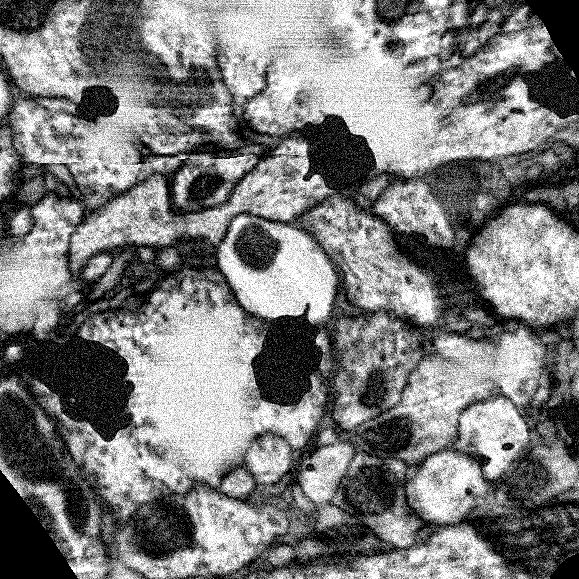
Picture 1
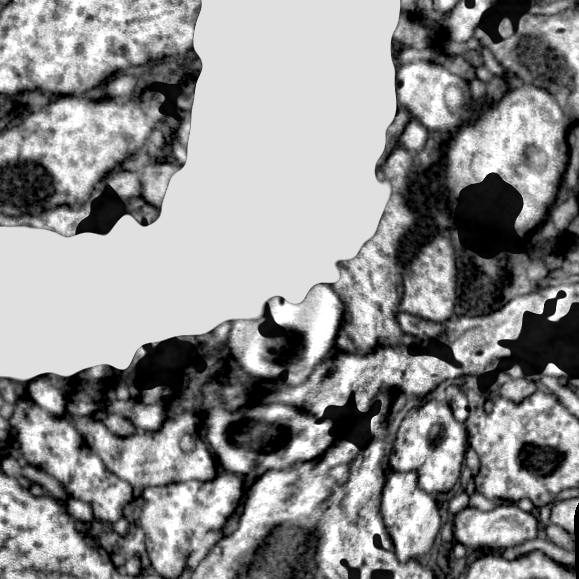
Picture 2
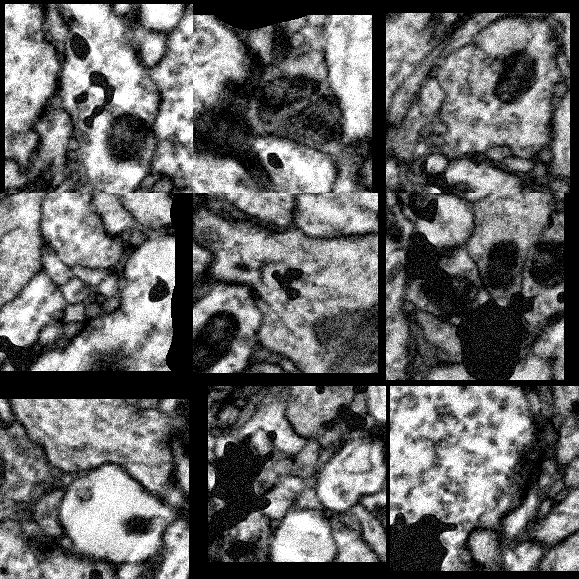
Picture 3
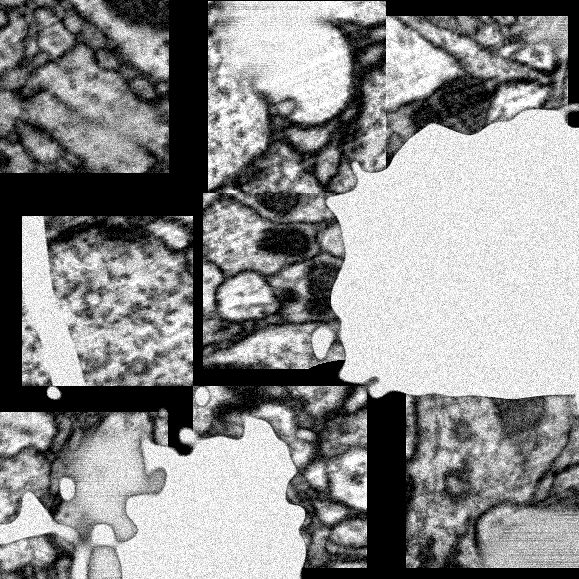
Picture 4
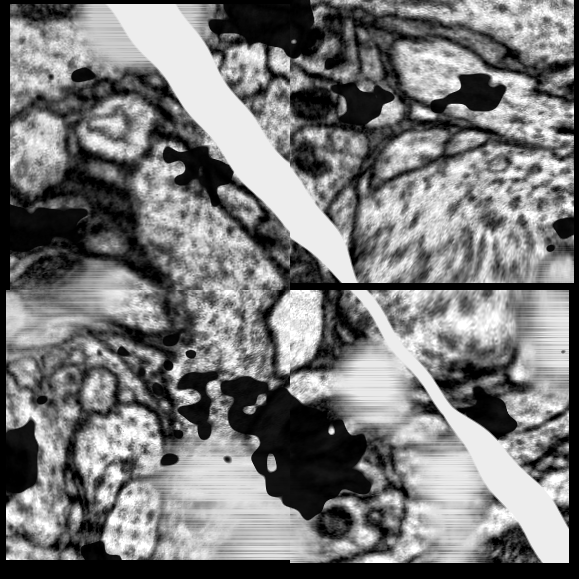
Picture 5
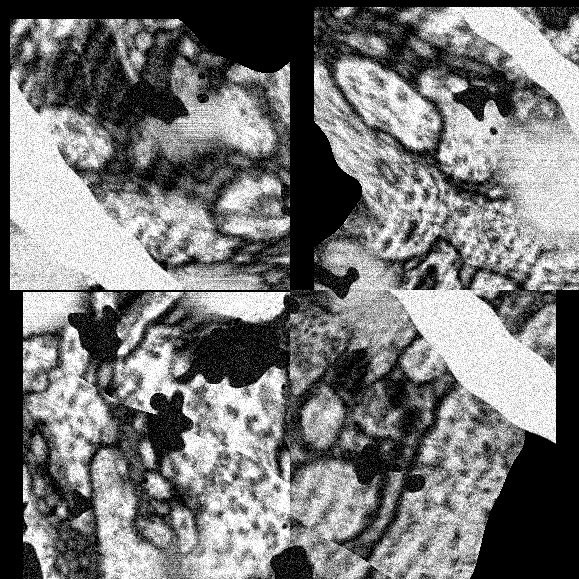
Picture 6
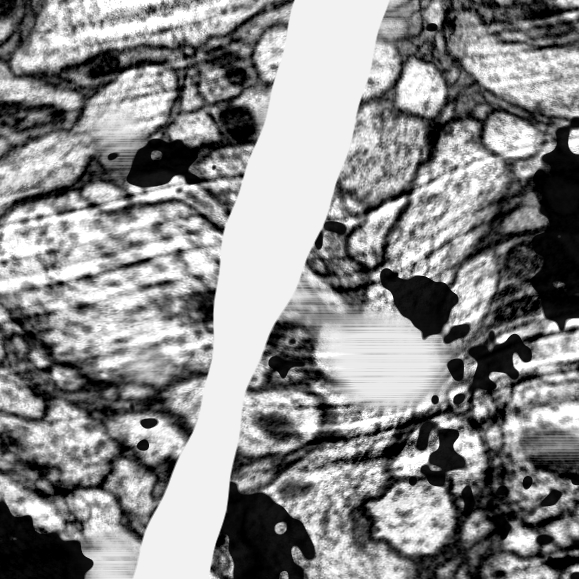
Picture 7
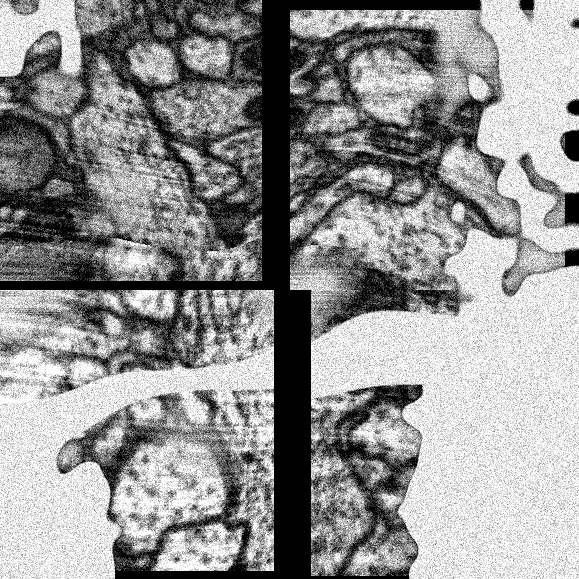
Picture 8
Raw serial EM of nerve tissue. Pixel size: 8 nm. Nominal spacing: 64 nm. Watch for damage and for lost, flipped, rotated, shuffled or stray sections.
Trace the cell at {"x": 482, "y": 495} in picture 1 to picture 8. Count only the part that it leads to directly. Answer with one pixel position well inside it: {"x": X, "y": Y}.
{"x": 208, "y": 58}

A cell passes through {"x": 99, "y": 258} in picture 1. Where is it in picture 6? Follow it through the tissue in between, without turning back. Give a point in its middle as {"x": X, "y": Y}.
{"x": 74, "y": 356}

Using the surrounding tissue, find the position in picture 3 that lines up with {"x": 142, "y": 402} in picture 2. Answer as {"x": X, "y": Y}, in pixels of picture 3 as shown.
{"x": 556, "y": 447}

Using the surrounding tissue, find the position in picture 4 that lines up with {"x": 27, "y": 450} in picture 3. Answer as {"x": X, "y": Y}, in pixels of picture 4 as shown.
{"x": 252, "y": 171}

